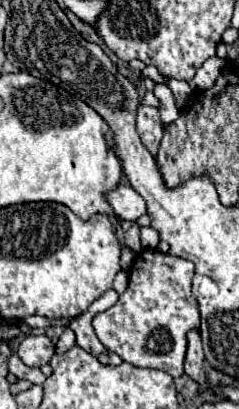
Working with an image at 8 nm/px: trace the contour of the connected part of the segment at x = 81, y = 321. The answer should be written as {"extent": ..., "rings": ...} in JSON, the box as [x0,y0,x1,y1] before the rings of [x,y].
{"extent":[69,309,107,357],"rings":[[[87,309],[83,315],[75,317],[75,319],[69,323],[69,327],[75,331],[75,335],[77,335],[77,345],[79,345],[79,347],[83,347],[85,351],[89,351],[89,353],[95,355],[95,357],[101,355],[101,353],[107,353],[107,349],[105,349],[103,343],[97,339],[97,335],[95,335],[91,323],[89,323],[89,309]]]}

